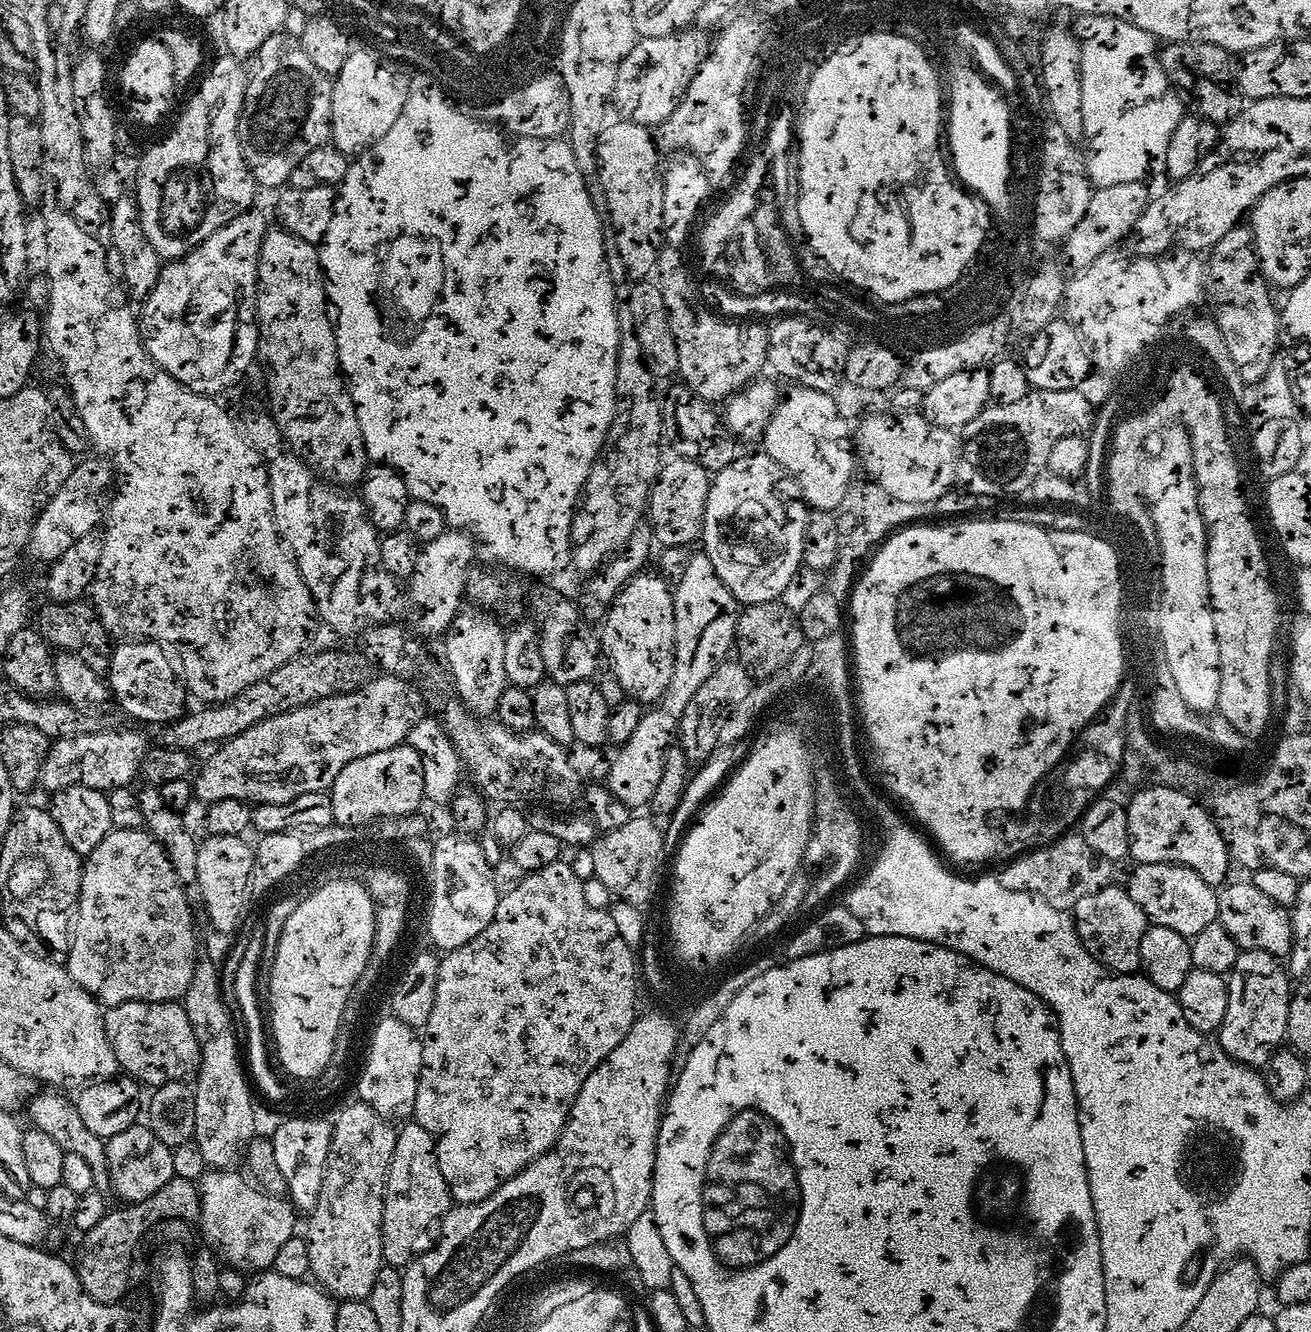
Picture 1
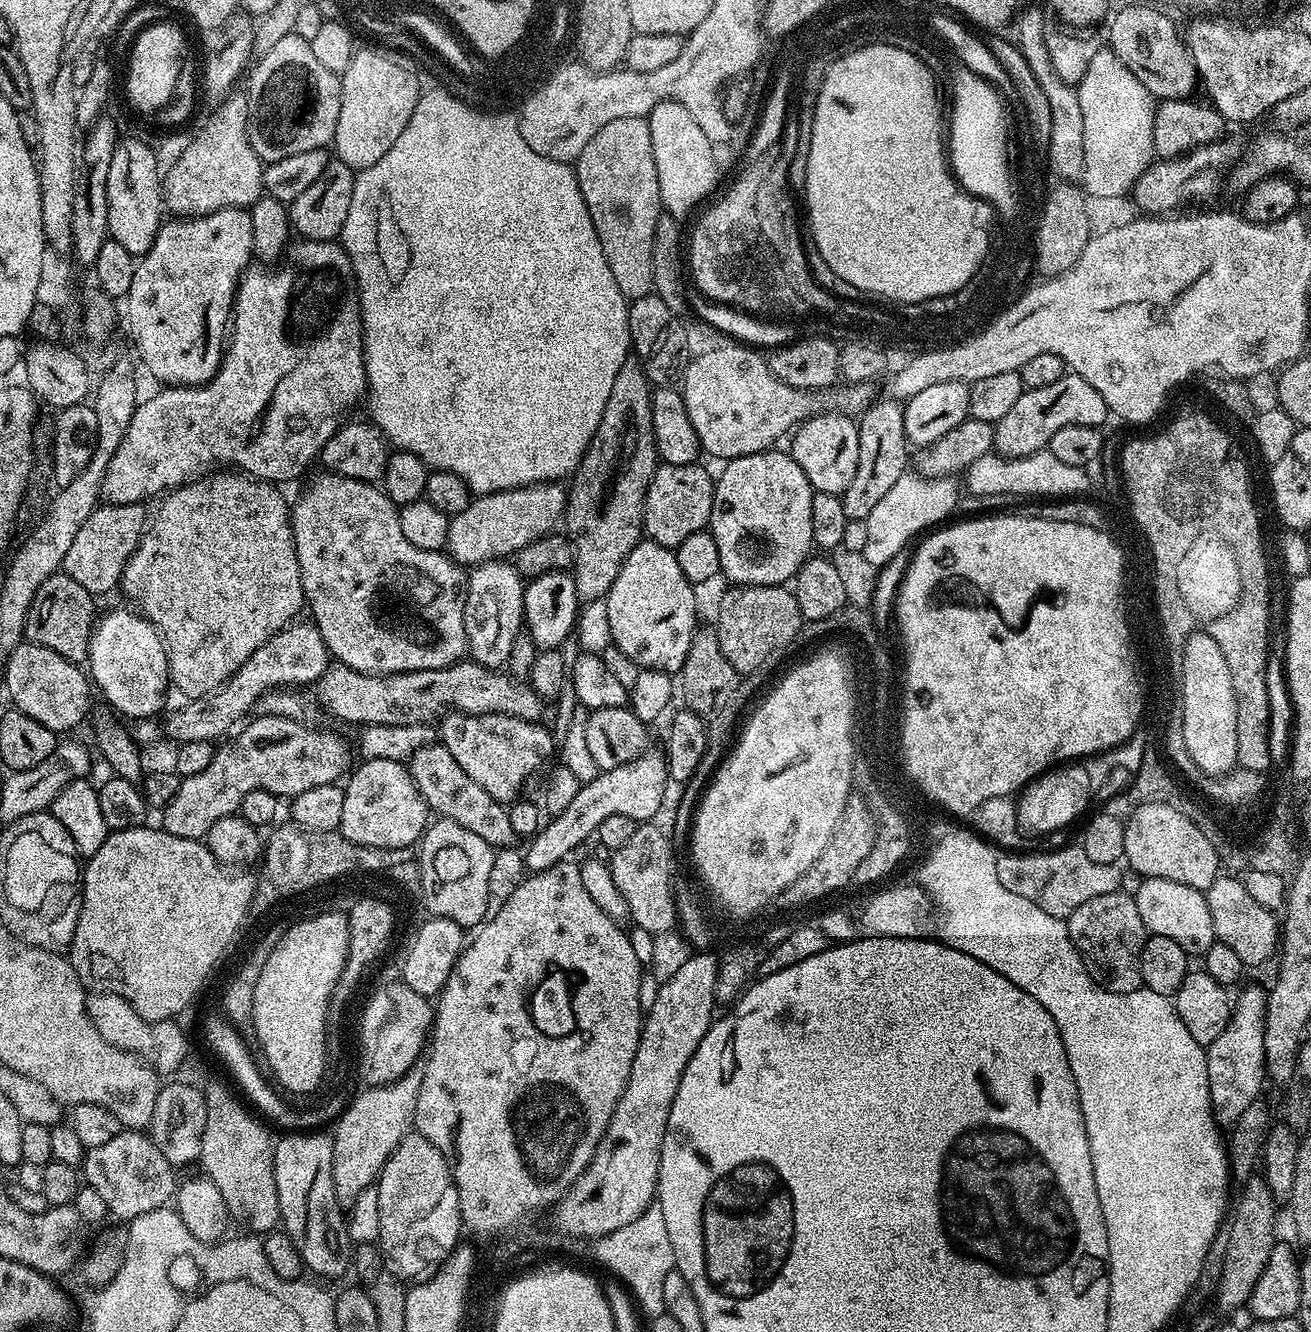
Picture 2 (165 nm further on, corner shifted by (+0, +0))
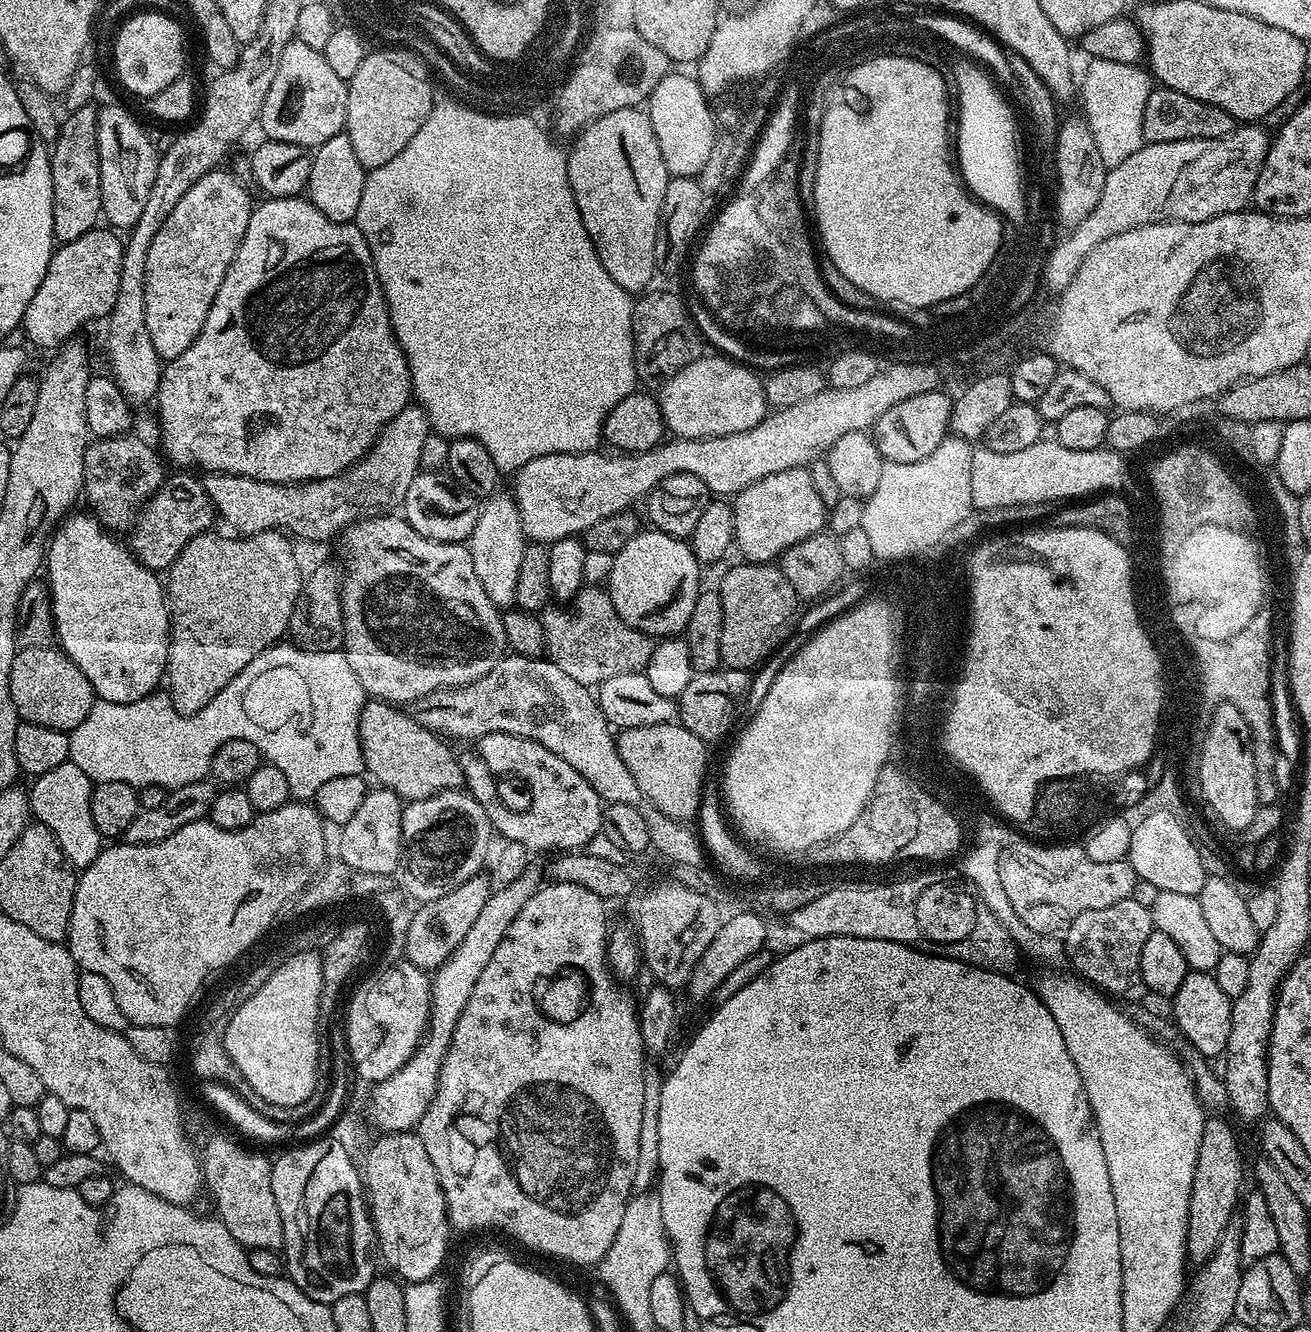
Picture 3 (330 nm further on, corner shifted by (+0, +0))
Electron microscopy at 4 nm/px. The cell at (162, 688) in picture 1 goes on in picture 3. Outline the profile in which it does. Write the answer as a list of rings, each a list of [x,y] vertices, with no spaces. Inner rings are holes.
[[[84,511],[85,513],[78,512],[69,514],[60,521],[56,531],[52,533],[52,539],[46,553],[46,572],[48,568],[46,587],[52,602],[52,625],[56,628],[56,640],[62,651],[78,666],[78,670],[82,670],[82,674],[86,674],[86,678],[90,678],[90,686],[96,691],[99,699],[109,700],[115,704],[133,704],[157,691],[166,676],[168,637],[172,630],[166,588],[161,577],[151,568],[142,566],[142,562],[138,562],[133,556],[131,547],[127,543],[119,544],[116,541],[117,537],[110,534],[108,529],[96,519],[95,515],[89,514],[87,511]]]

